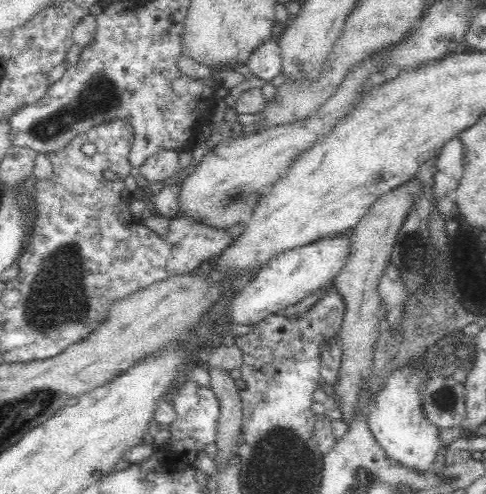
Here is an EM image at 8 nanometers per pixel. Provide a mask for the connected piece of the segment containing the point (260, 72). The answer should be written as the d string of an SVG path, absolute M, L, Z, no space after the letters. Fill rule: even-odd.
M271 35L264 42L251 53L249 63L246 66L253 75L257 75L268 82L282 72L282 62L277 38Z

